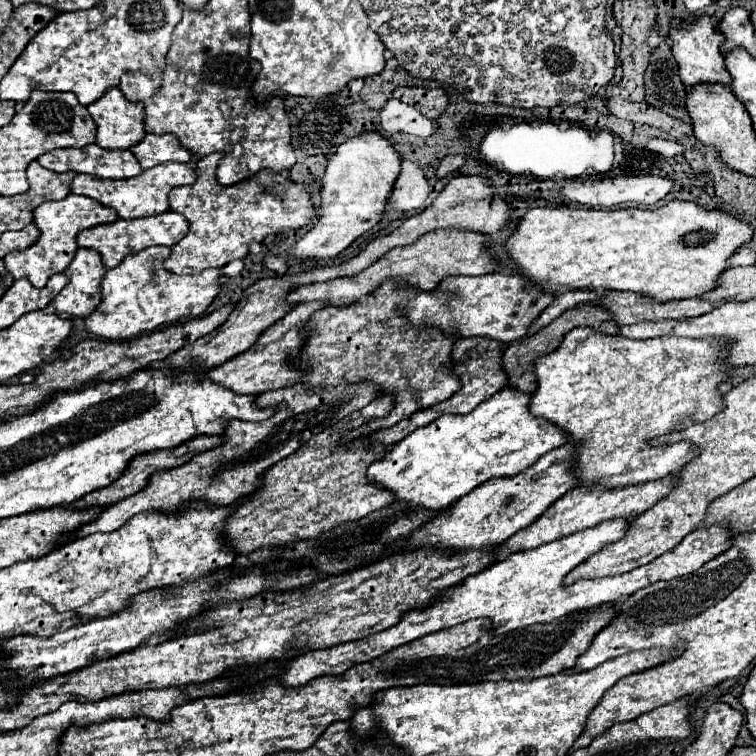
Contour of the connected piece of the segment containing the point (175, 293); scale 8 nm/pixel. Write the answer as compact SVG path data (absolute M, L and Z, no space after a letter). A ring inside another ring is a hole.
M152 246L140 254L128 256L120 266L108 270L102 280L102 304L86 320L86 328L98 338L130 340L158 326L204 314L220 292L220 268L208 268L192 276L176 276L164 270L164 260L168 256L168 246Z

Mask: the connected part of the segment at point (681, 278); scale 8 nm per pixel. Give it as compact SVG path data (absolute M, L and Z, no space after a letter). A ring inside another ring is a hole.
M672 200L656 210L624 208L624 210L588 210L588 208L534 208L528 210L516 232L506 242L510 258L522 276L544 292L556 294L558 286L570 288L602 288L628 290L650 296L654 300L694 298L716 288L728 260L744 242L750 242L754 226L738 220L722 210L708 210L696 202Z

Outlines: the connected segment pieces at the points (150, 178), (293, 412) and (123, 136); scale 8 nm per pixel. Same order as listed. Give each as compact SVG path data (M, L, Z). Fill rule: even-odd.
M166 162L160 166L154 166L150 170L144 170L140 176L132 180L100 180L96 176L84 176L78 174L72 182L72 194L82 194L88 198L94 198L102 206L114 208L120 218L132 220L132 218L146 218L146 216L156 216L162 212L168 212L168 194L172 188L194 184L196 182L196 172L190 164L182 162Z
M342 382L338 386L292 384L288 388L264 392L258 396L256 404L276 406L276 414L272 418L264 422L232 420L222 434L222 446L198 454L184 466L154 474L150 478L150 484L142 492L108 506L94 522L84 524L78 532L74 532L72 540L94 532L118 530L128 518L144 510L176 510L176 506L182 506L184 502L188 502L188 498L200 498L206 502L228 506L228 502L236 502L244 496L250 496L260 486L260 476L264 476L268 468L294 454L312 436L330 428L344 416L352 414L354 410L362 410L376 396L380 396L380 388L372 382Z
M112 88L110 94L90 104L88 112L98 126L96 144L102 148L130 148L146 136L140 102L128 102L118 88Z

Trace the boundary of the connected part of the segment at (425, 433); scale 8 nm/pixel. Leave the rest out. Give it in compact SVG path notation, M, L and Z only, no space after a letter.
M504 386L470 414L444 414L436 418L432 424L414 430L394 444L384 460L368 468L368 478L392 490L398 500L438 510L492 478L524 472L542 454L568 442L568 434L560 426L530 412L530 396L530 392Z

